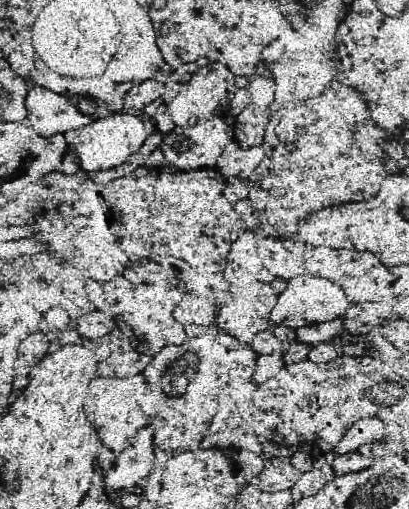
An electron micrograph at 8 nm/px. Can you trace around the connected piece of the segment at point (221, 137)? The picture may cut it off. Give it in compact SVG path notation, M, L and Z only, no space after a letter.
M212 117L198 125L190 125L184 129L176 127L172 133L164 135L162 137L162 153L164 153L166 163L170 163L172 167L178 167L178 169L212 167L212 165L216 165L218 157L222 155L226 145L232 141L232 137L234 137L234 127L220 117Z

